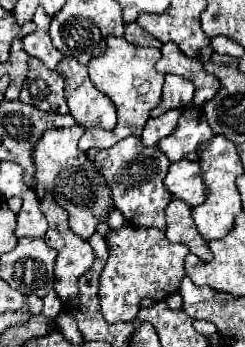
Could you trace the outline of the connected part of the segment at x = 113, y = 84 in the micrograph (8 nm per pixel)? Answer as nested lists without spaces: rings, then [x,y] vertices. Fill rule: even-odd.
[[[111,36],[107,38],[107,50],[105,54],[93,58],[89,62],[89,78],[101,90],[105,96],[113,100],[117,106],[117,128],[113,132],[101,130],[101,128],[87,128],[83,138],[79,140],[81,150],[89,148],[111,148],[119,140],[127,136],[141,136],[145,122],[149,120],[151,110],[161,102],[161,88],[163,88],[163,74],[155,70],[155,62],[161,58],[161,52],[157,48],[139,48],[129,44],[125,38]]]

